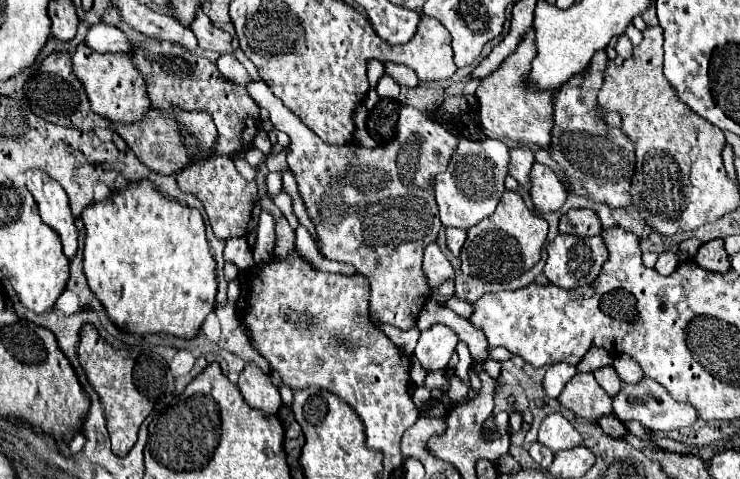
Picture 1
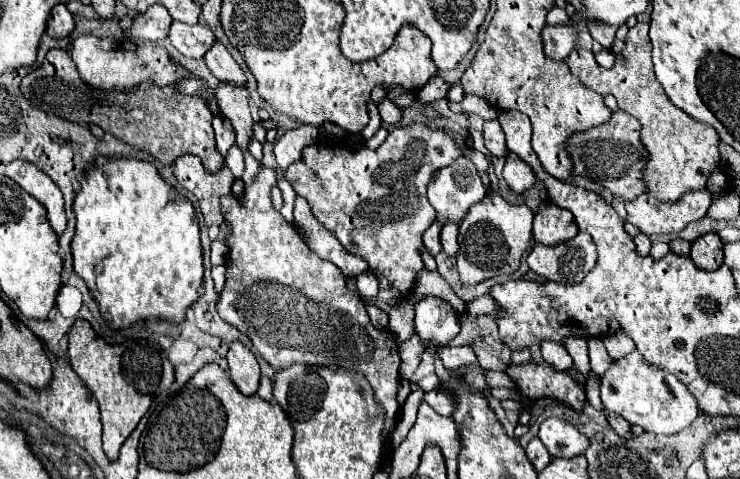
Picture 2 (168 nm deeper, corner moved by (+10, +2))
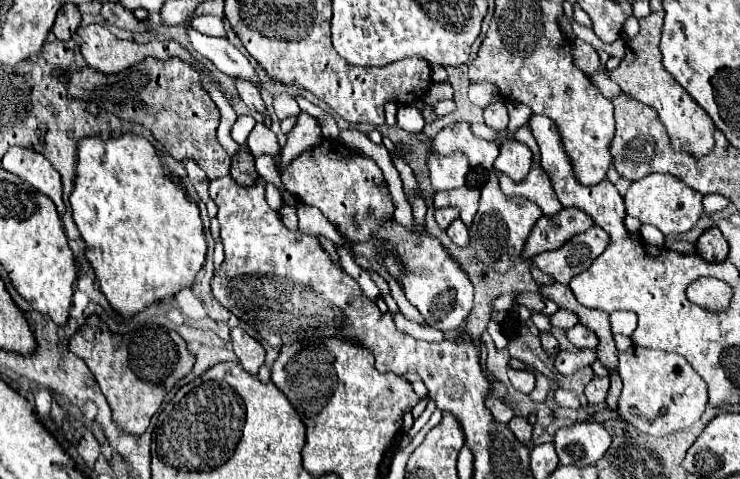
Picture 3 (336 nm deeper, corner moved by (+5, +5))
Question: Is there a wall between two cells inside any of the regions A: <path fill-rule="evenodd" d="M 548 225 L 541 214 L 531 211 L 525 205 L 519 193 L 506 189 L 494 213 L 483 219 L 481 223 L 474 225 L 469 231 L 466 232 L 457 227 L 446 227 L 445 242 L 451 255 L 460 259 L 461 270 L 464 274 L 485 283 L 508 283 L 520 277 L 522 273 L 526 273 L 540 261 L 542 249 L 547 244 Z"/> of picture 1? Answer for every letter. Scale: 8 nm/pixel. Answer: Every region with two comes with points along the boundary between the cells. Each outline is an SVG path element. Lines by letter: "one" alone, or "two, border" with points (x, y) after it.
A: two, border (467, 232), (462, 245), (459, 257)

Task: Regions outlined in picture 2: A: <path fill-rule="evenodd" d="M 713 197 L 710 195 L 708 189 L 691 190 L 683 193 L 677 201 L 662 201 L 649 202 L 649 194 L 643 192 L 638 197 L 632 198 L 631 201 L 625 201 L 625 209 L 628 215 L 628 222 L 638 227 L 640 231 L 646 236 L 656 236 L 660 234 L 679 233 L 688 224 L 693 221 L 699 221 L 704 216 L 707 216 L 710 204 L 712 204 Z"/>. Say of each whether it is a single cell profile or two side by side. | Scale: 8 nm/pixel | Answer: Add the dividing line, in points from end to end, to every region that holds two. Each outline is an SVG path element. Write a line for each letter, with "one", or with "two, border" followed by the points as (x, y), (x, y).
A: one

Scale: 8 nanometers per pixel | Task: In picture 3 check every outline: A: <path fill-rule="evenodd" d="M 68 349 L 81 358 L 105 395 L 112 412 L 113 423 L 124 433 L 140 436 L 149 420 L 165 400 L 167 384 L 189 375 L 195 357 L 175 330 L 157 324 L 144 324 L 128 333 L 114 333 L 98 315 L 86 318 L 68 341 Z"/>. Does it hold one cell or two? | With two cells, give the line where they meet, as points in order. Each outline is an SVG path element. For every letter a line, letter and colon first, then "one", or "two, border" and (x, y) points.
A: one

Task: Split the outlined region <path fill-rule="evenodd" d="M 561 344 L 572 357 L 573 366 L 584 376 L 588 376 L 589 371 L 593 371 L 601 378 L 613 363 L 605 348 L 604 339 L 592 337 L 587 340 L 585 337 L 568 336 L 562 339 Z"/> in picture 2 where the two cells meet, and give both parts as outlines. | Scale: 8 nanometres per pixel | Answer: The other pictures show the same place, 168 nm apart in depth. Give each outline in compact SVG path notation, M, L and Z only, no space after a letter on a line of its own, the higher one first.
M568 336L562 339L561 344L568 351L570 357L572 357L573 366L584 376L588 376L589 371L591 371L591 365L587 338Z
M592 337L588 340L588 347L591 371L601 378L606 373L606 370L609 369L609 365L613 363L613 360L608 355L604 339Z

